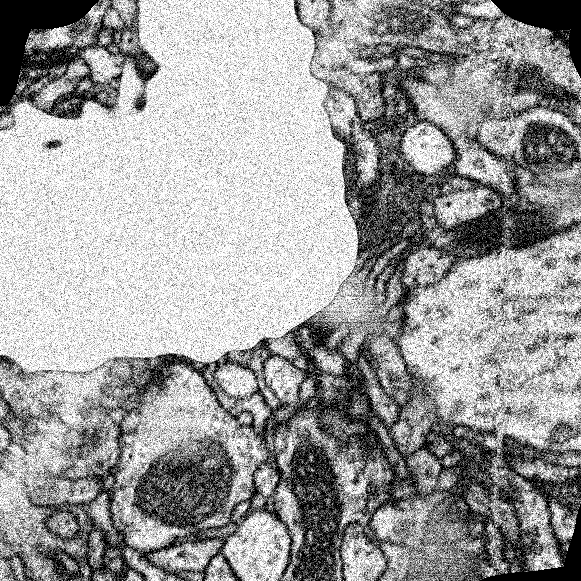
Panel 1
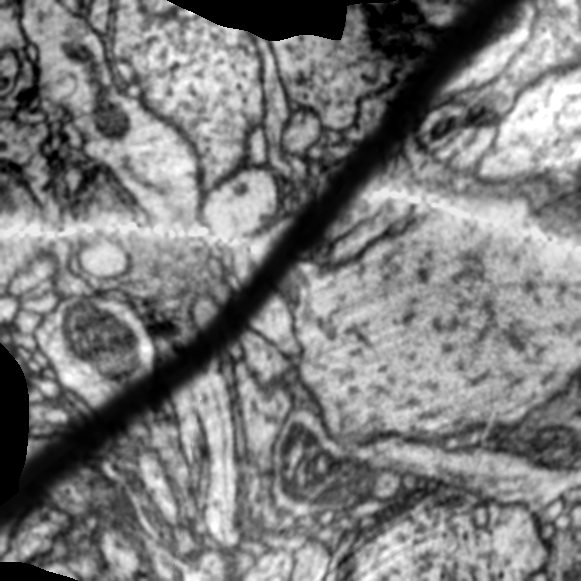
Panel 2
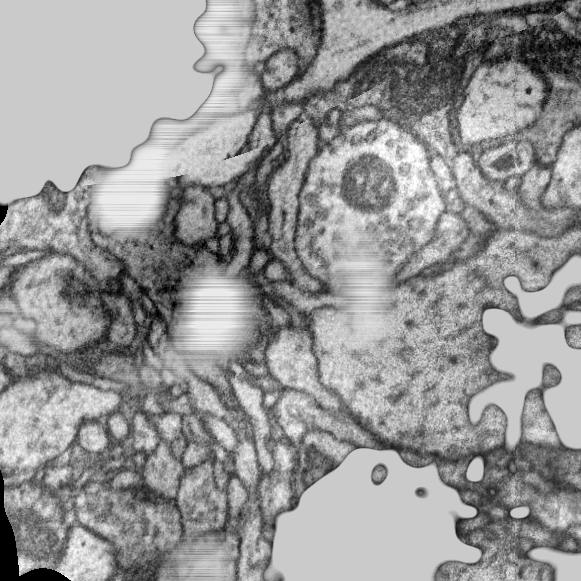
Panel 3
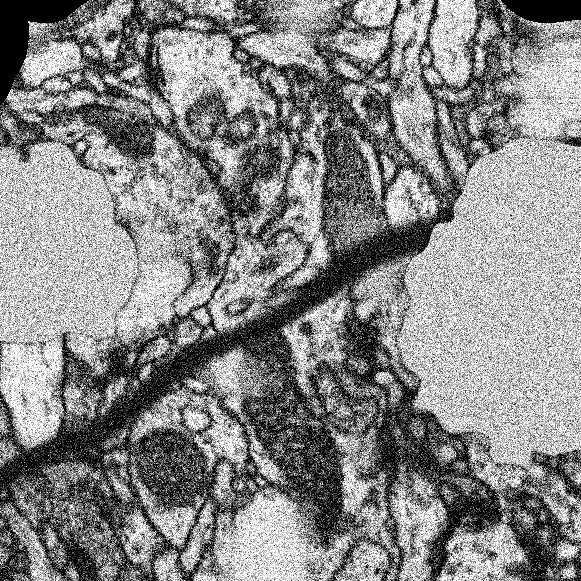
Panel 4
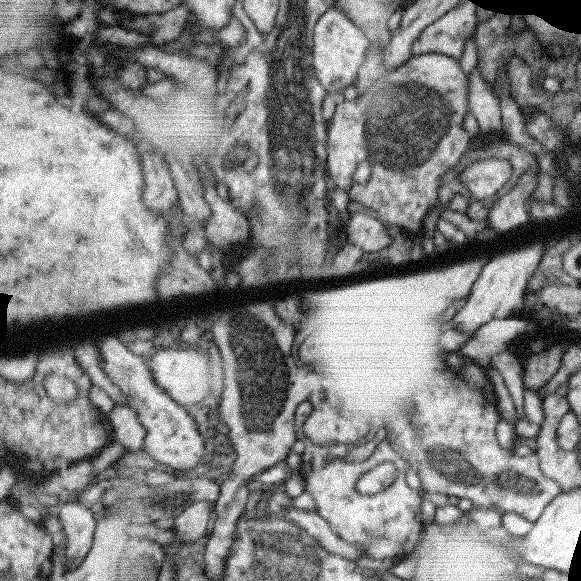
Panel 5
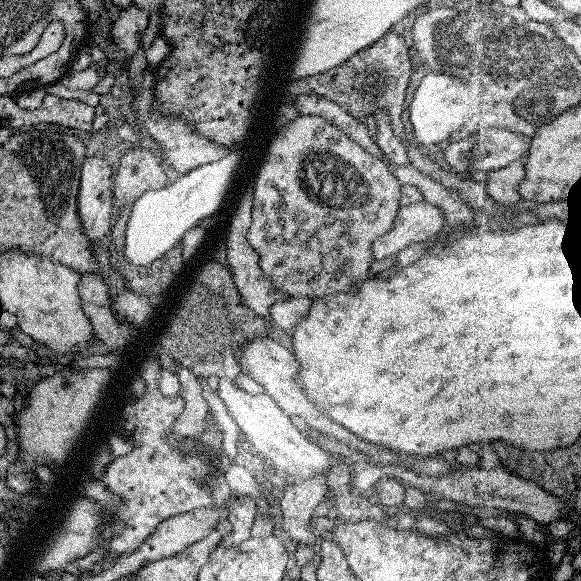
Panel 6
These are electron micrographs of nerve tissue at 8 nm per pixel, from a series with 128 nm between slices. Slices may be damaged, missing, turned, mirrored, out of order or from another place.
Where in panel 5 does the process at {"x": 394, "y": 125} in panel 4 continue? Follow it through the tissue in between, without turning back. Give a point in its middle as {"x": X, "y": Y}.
{"x": 173, "y": 441}

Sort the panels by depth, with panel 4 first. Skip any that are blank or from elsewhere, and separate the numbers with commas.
4, 5, 1, 6, 3, 2

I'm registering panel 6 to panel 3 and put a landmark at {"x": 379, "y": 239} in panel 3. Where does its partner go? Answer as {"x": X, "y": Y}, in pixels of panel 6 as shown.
{"x": 332, "y": 232}

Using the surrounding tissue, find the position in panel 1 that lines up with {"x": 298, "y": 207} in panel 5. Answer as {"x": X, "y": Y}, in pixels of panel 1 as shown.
{"x": 294, "y": 391}

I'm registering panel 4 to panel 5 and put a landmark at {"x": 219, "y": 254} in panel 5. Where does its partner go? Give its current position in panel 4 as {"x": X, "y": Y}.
{"x": 354, "y": 329}

